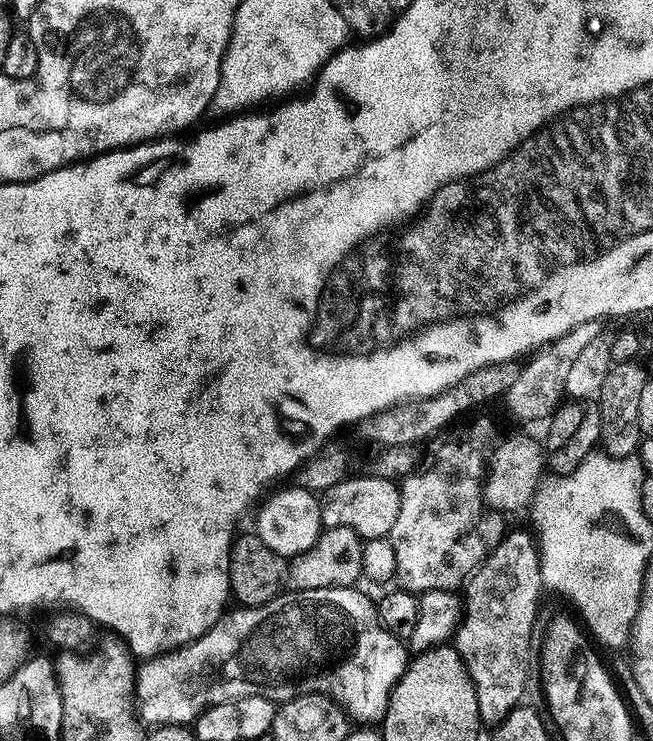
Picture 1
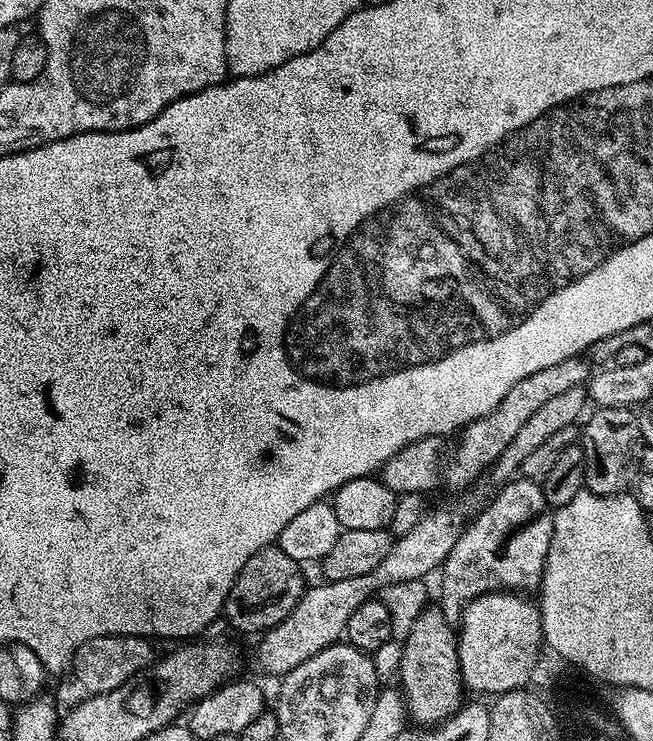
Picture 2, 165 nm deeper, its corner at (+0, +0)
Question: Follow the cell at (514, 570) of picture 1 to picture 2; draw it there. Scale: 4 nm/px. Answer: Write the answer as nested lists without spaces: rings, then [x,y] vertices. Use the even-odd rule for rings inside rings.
[[[514,478],[481,508],[465,527],[458,542],[454,542],[454,550],[450,550],[438,572],[438,606],[453,622],[463,616],[468,601],[476,600],[487,592],[532,594],[539,589],[544,576],[552,541],[554,512],[543,496],[541,485],[527,478]]]

